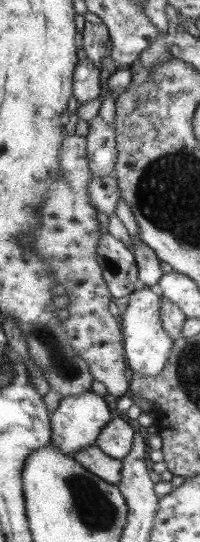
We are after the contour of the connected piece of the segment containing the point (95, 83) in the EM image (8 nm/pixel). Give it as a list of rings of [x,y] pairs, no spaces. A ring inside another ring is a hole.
[[[89,59],[78,60],[73,77],[73,97],[81,105],[100,96],[101,79],[97,66]]]

